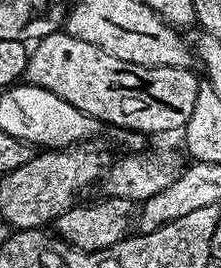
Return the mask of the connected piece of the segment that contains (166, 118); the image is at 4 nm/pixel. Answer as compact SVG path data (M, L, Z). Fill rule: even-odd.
M66 30L54 31L38 40L27 56L26 82L57 93L81 113L91 115L100 124L124 127L127 133L175 131L187 126L189 113L197 101L201 79L186 67L146 67L121 61L89 41L81 41Z

